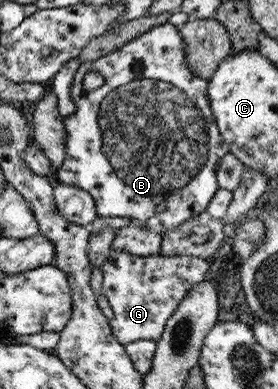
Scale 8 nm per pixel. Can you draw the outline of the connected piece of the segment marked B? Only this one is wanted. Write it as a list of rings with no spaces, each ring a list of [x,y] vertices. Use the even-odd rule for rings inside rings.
[[[168,22],[155,23],[155,26],[151,27],[149,31],[143,31],[143,35],[135,35],[134,39],[129,39],[119,48],[112,50],[112,53],[101,56],[100,59],[79,64],[69,89],[69,97],[74,104],[75,111],[68,117],[62,117],[64,157],[62,164],[56,169],[54,183],[75,186],[87,192],[93,200],[98,217],[128,217],[131,224],[141,225],[159,234],[179,226],[187,219],[201,213],[217,191],[217,166],[221,158],[228,152],[228,147],[223,143],[210,113],[207,84],[208,80],[193,75],[191,69],[187,67],[179,31]],[[89,71],[99,73],[103,77],[103,84],[97,89],[87,92],[83,90],[81,81],[85,73],[89,73]]]

